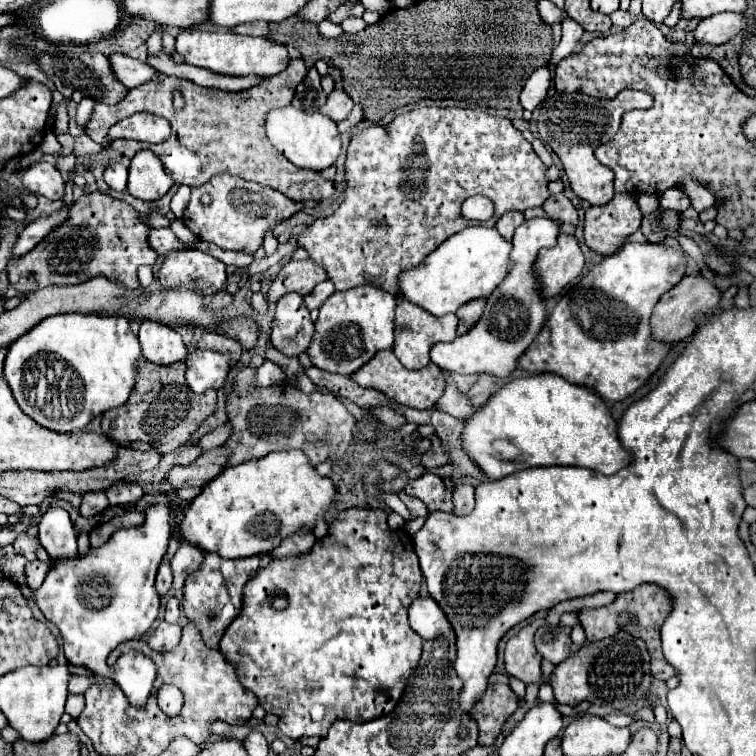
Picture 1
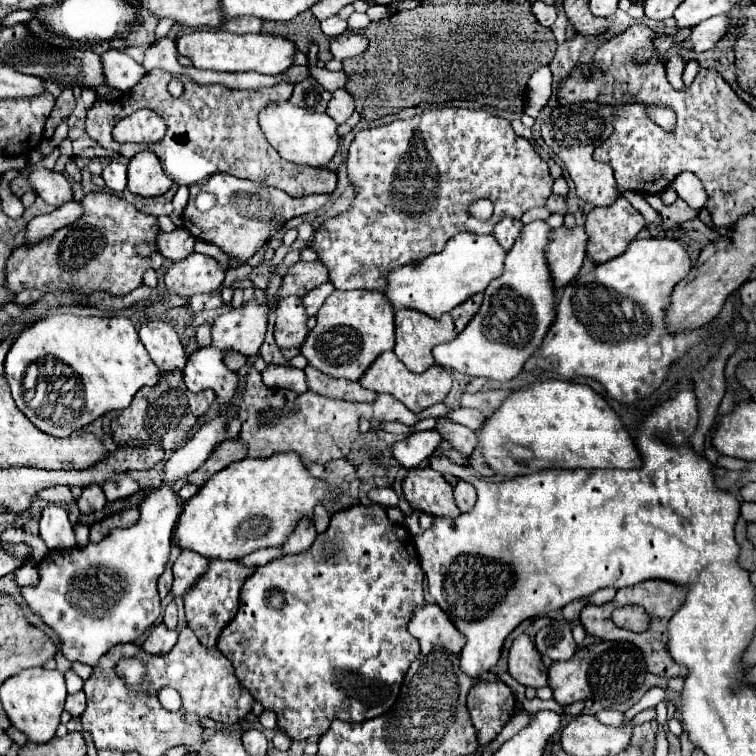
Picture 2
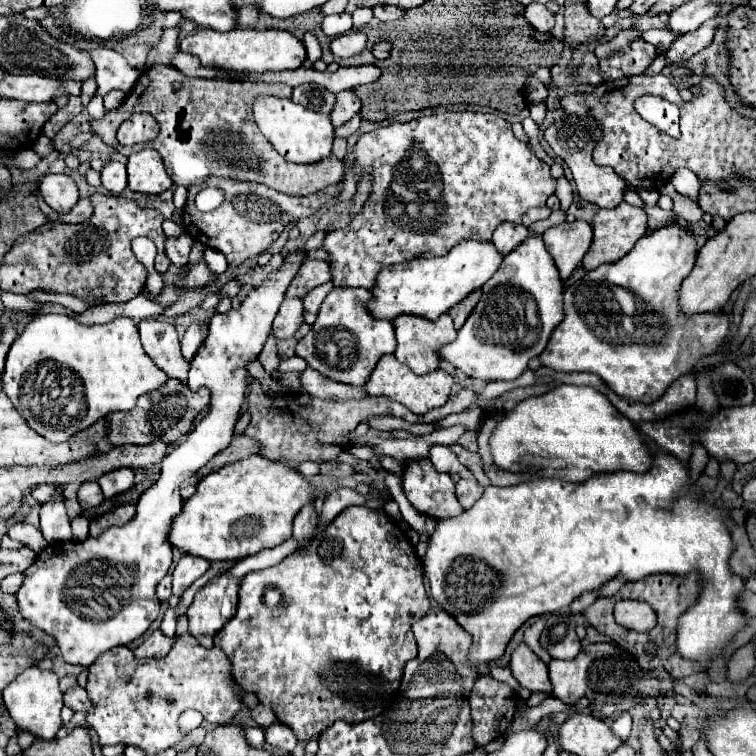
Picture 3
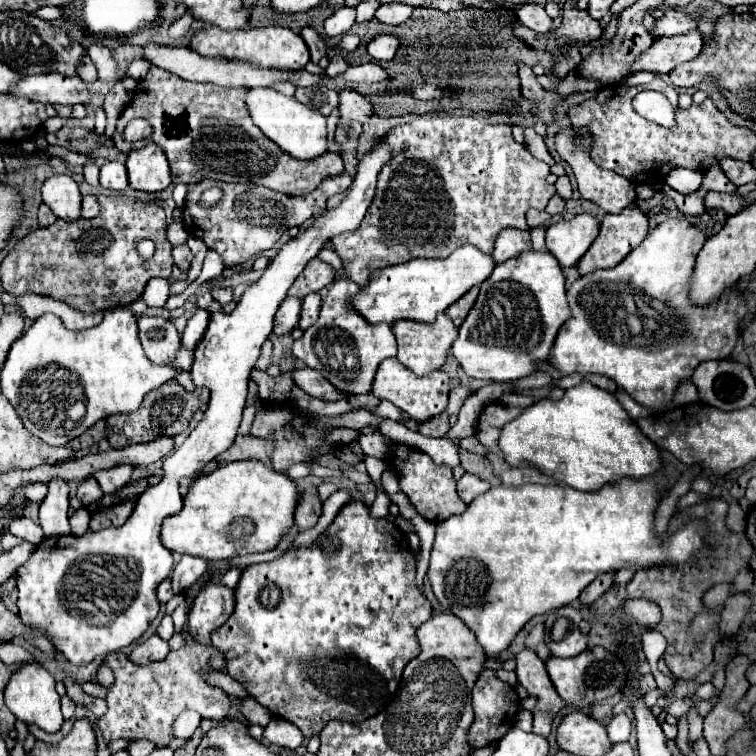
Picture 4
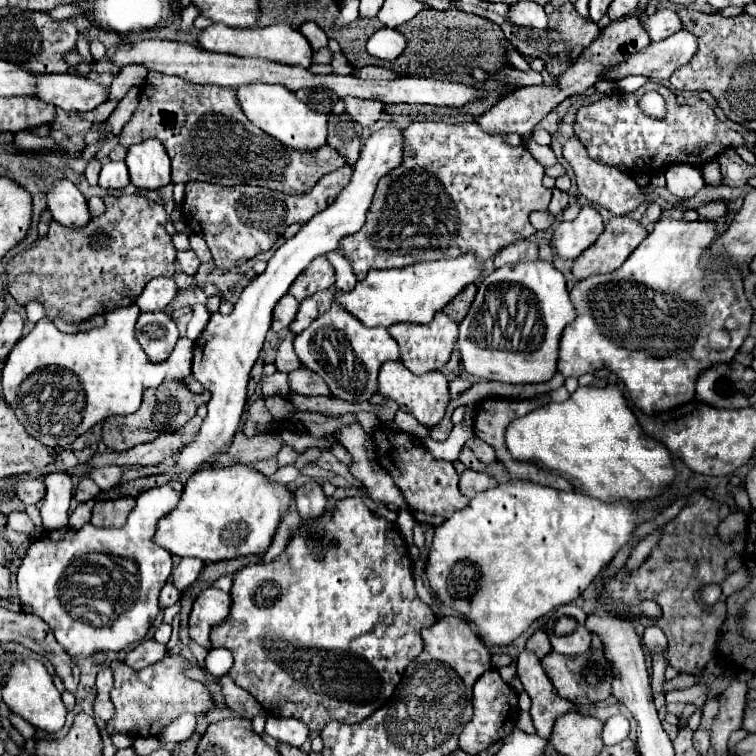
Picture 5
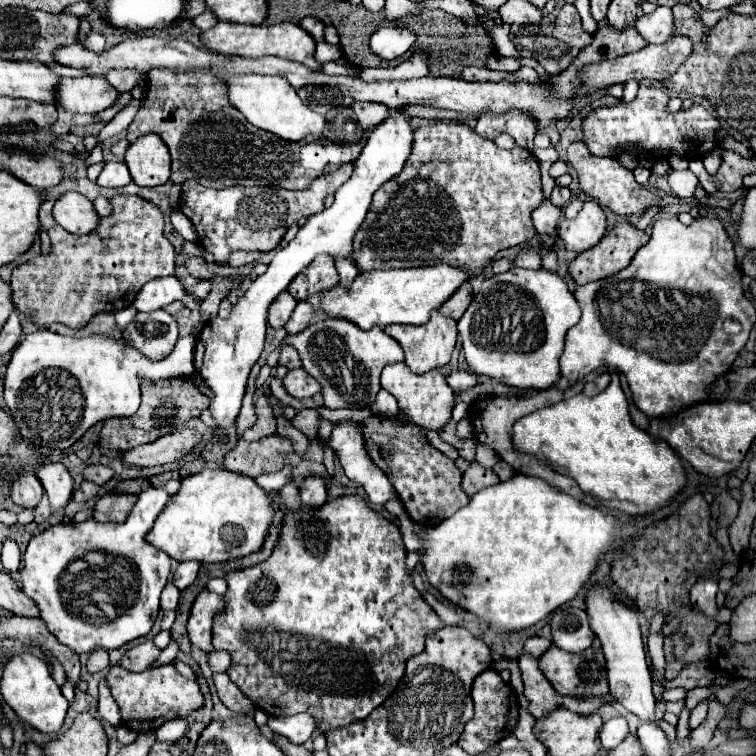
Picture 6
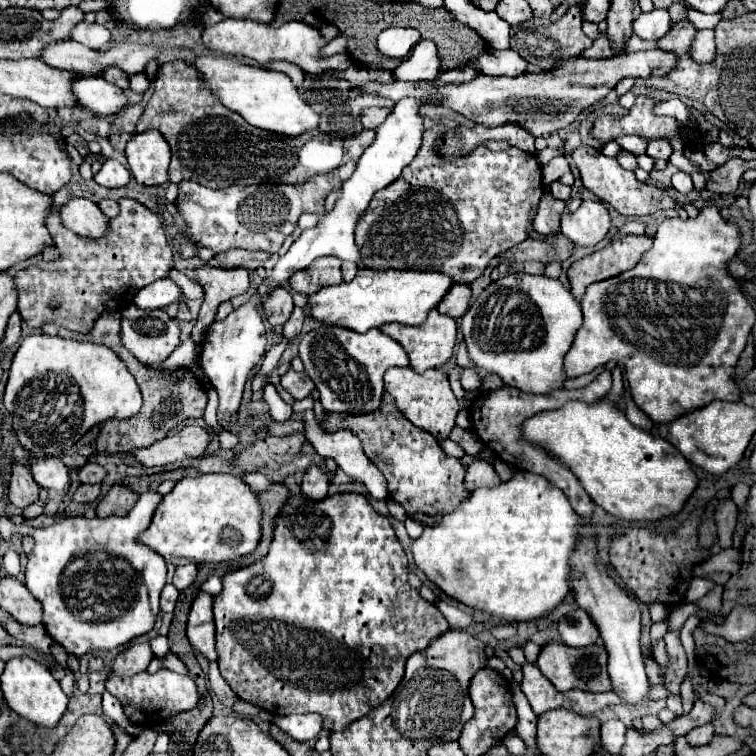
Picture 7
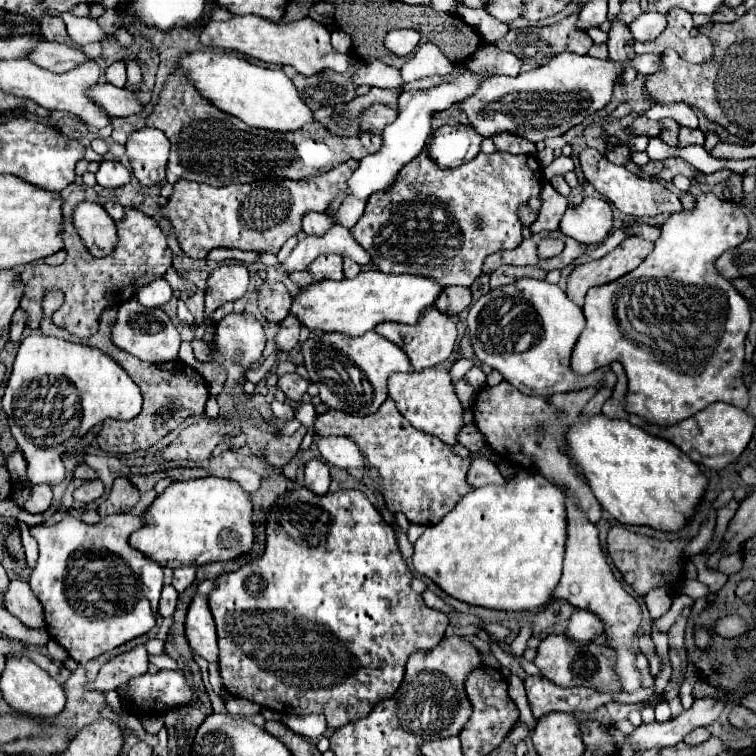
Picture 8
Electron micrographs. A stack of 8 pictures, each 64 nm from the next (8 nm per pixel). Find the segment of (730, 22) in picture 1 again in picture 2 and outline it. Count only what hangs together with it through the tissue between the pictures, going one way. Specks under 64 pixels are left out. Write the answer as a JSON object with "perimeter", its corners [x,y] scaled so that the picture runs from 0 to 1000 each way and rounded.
{"perimeter":[[[952,19],[952,21],[942,21],[931,29],[926,29],[921,37],[915,37],[913,48],[899,58],[899,63],[907,66],[918,66],[918,69],[931,69],[939,66],[950,58],[950,53],[958,48],[963,37],[963,21]]]}

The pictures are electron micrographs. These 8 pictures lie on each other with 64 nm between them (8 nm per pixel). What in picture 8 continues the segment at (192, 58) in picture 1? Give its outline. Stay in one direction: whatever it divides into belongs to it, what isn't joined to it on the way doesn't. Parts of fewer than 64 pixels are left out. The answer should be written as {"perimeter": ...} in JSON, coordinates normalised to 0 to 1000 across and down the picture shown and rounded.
{"perimeter":[[[310,21],[302,29],[275,29],[267,40],[270,61],[299,63],[328,71],[347,82],[360,82],[370,87],[389,87],[402,101],[415,101],[431,90],[442,95],[460,93],[458,71],[450,71],[437,58],[437,40],[413,24],[402,24],[394,29],[360,29],[344,21]]]}

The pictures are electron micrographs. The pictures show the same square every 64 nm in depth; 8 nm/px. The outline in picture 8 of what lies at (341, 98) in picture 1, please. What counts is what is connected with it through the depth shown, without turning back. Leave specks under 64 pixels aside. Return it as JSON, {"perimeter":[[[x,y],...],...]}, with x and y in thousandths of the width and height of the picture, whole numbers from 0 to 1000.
{"perimeter":[[[495,138],[476,151],[476,175],[492,175],[503,180],[503,175],[508,175],[508,169],[519,164],[519,159],[524,159],[524,143]]]}

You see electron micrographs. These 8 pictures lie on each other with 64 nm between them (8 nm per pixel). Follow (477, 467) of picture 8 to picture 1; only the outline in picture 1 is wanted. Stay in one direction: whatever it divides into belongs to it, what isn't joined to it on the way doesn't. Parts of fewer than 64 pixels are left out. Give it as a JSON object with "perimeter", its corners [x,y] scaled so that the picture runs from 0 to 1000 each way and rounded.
{"perimeter":[[[606,638],[601,646],[601,680],[614,683],[627,675],[627,640]]]}

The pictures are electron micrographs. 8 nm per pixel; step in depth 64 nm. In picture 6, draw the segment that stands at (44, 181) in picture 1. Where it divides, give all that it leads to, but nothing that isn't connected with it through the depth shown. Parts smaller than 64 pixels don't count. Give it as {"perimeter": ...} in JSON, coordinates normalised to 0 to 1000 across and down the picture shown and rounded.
{"perimeter":[[[87,254],[77,262],[71,270],[71,288],[85,304],[95,310],[116,310],[132,294],[124,270],[103,254]]]}

